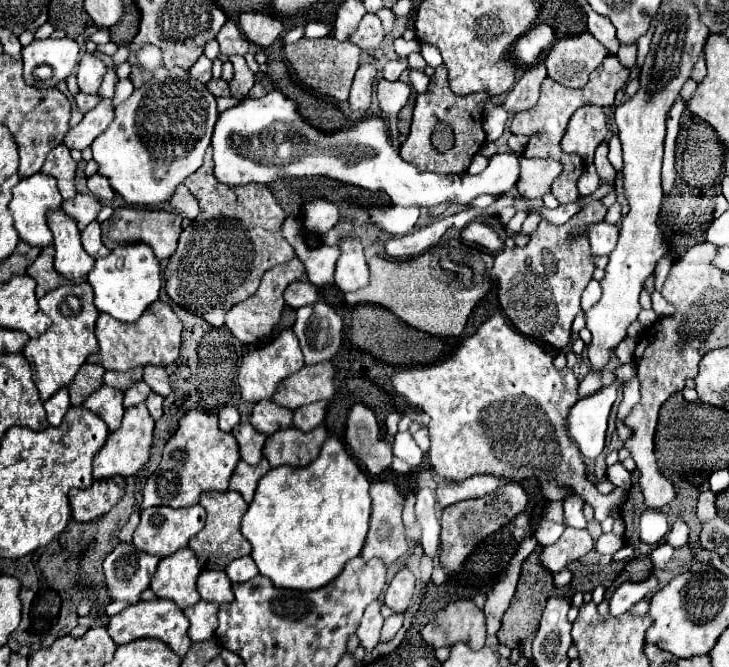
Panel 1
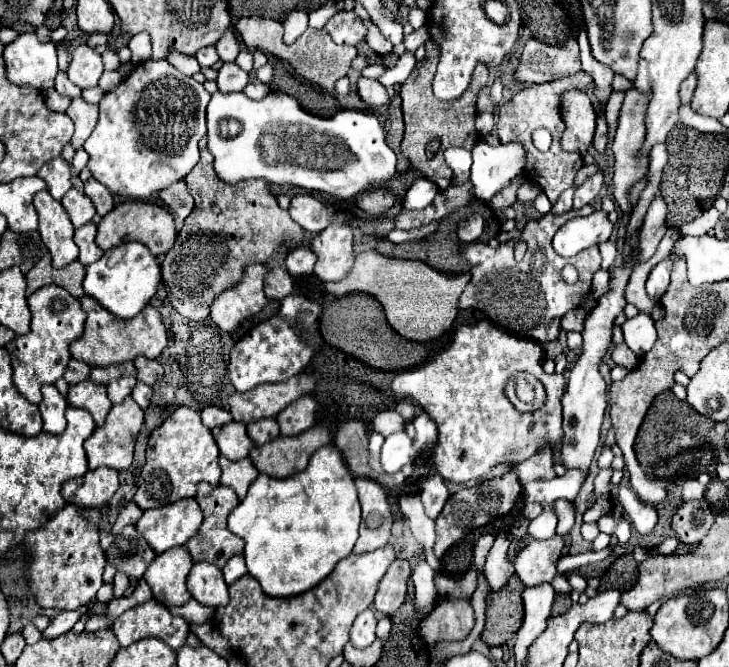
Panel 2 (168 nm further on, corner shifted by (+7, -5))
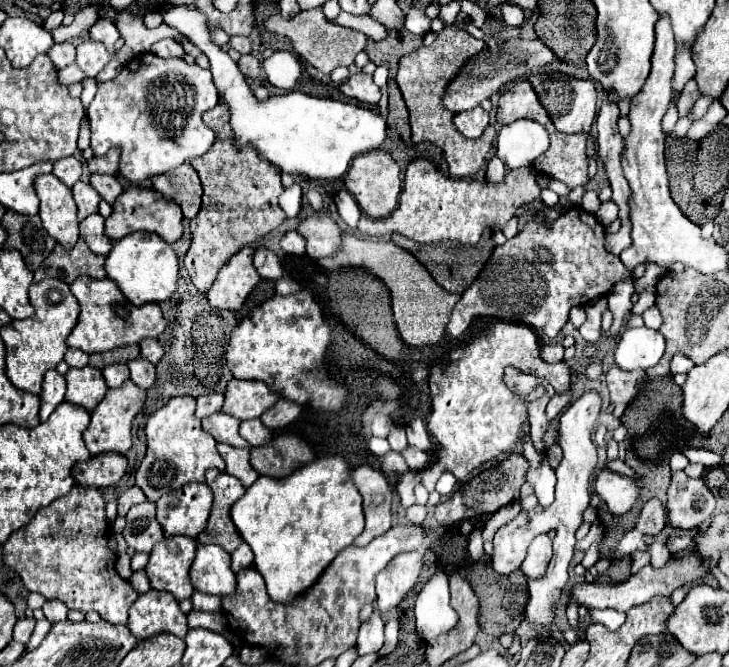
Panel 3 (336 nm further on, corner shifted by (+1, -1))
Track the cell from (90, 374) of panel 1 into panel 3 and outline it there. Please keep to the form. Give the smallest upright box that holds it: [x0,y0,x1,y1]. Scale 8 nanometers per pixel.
[64,349,88,369]

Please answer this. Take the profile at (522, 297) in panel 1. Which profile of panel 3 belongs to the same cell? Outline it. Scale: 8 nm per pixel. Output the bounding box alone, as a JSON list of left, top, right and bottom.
[446,207,630,339]

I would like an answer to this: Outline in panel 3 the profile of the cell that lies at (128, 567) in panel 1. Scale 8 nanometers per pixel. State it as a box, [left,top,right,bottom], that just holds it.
[122,501,164,553]

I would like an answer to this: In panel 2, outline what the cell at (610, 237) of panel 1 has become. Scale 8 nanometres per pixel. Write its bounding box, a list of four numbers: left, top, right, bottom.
[552,209,612,257]

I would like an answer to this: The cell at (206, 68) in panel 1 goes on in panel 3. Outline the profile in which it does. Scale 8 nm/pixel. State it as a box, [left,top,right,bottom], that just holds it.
[152,39,184,57]

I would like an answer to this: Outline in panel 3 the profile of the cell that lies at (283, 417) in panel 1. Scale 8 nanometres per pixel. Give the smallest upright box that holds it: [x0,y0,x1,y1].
[240,419,272,447]

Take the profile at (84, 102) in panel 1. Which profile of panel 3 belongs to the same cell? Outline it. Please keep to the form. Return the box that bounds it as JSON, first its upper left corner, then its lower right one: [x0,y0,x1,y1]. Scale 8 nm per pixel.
[50,43,76,71]

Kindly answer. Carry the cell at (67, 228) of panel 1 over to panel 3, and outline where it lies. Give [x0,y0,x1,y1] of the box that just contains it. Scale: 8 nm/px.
[34,173,80,249]

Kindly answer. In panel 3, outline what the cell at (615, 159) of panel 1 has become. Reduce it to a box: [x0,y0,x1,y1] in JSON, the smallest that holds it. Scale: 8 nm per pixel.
[582,191,600,213]

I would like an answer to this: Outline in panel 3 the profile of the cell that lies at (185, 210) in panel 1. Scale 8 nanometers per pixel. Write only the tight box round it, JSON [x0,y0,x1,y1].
[152,163,202,219]

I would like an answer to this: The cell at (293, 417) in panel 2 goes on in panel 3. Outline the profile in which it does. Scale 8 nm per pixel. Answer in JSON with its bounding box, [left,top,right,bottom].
[262,399,304,431]

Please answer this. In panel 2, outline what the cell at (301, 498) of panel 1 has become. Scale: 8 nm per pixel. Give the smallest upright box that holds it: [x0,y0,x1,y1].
[228,445,360,597]

